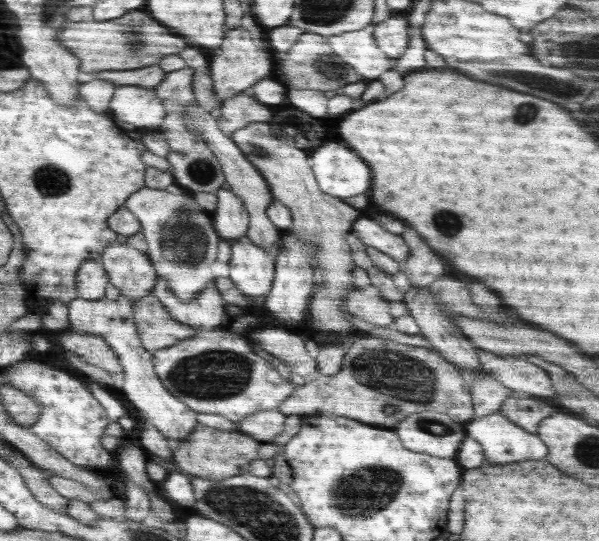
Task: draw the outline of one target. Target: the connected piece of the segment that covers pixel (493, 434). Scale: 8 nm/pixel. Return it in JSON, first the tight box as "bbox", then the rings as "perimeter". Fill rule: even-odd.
{"bbox":[465,412,547,465],"perimeter":[[[500,412],[472,419],[465,426],[467,436],[472,437],[478,443],[482,443],[485,463],[490,465],[504,465],[517,461],[537,460],[547,457],[546,444],[538,437],[537,433],[533,434],[518,427],[518,425],[504,417]]]}

